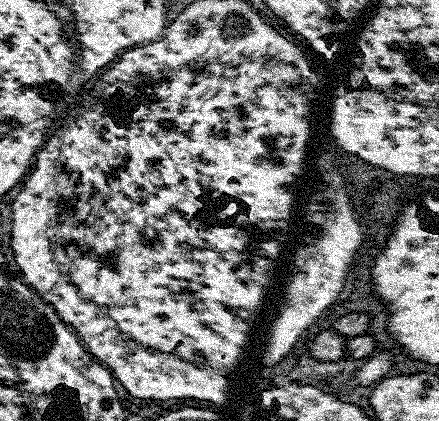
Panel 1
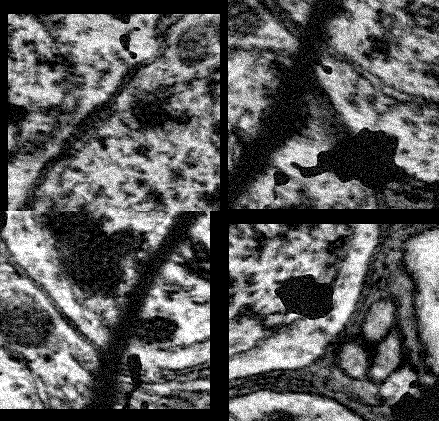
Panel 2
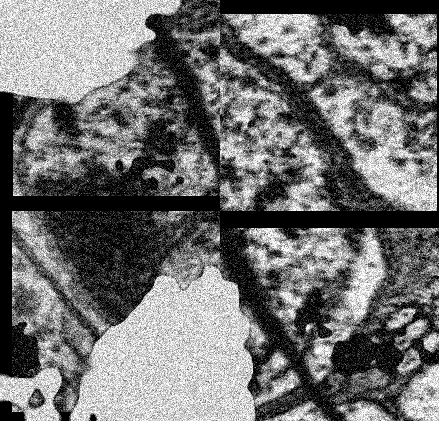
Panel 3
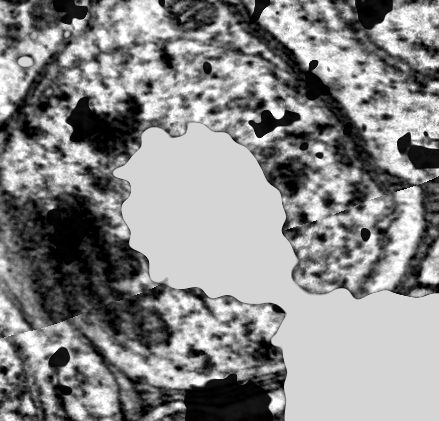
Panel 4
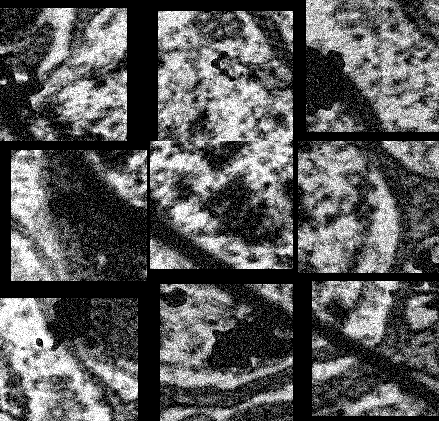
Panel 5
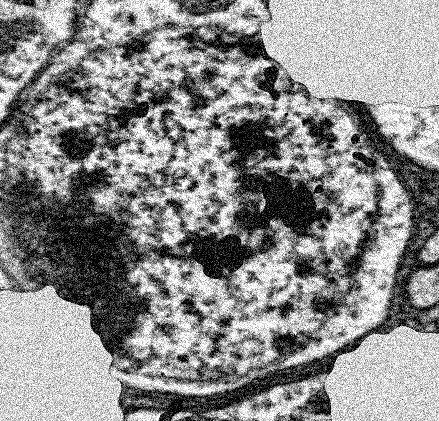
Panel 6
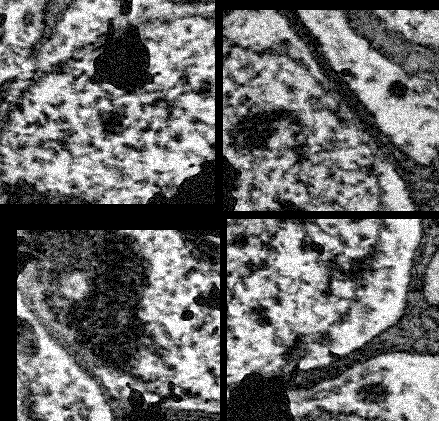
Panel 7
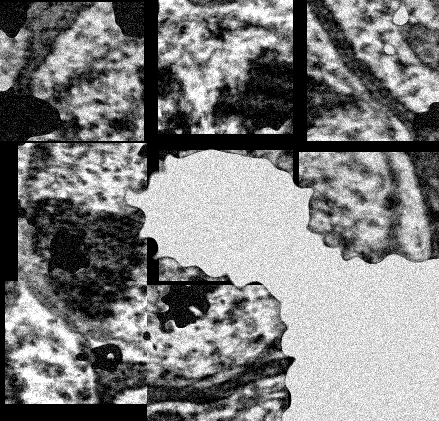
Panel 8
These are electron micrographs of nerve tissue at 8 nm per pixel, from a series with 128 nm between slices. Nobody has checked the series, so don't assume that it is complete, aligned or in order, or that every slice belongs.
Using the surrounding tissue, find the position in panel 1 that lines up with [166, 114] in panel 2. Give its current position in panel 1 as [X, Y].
[149, 88]

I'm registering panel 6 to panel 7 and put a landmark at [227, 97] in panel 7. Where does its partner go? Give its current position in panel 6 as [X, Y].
[224, 87]

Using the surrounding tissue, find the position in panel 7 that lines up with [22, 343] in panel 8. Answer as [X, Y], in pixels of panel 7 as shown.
[38, 385]

